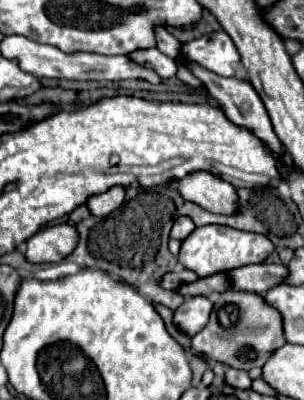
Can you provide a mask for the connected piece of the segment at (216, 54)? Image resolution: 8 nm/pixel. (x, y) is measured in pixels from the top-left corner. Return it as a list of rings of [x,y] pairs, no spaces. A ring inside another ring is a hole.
[[[214,31],[180,45],[184,59],[196,63],[208,71],[222,77],[234,75],[234,65],[238,63],[238,49],[226,31]]]

